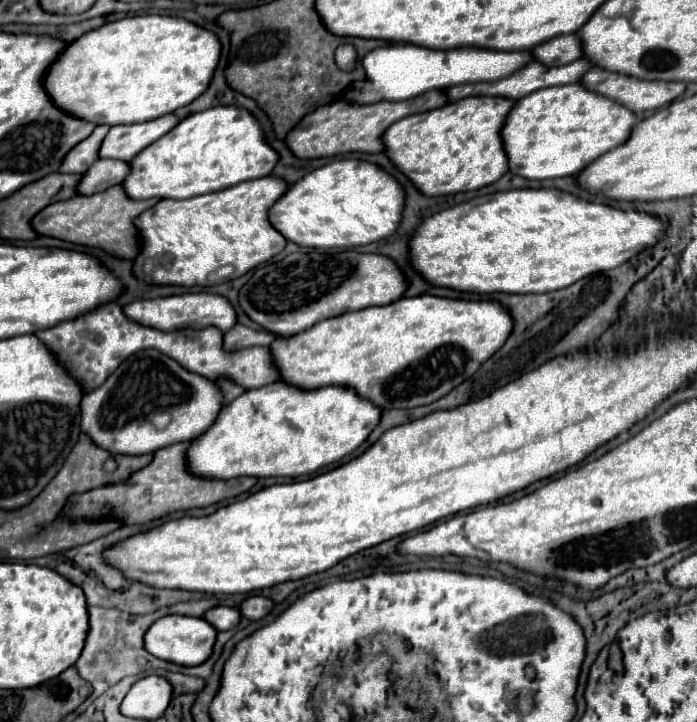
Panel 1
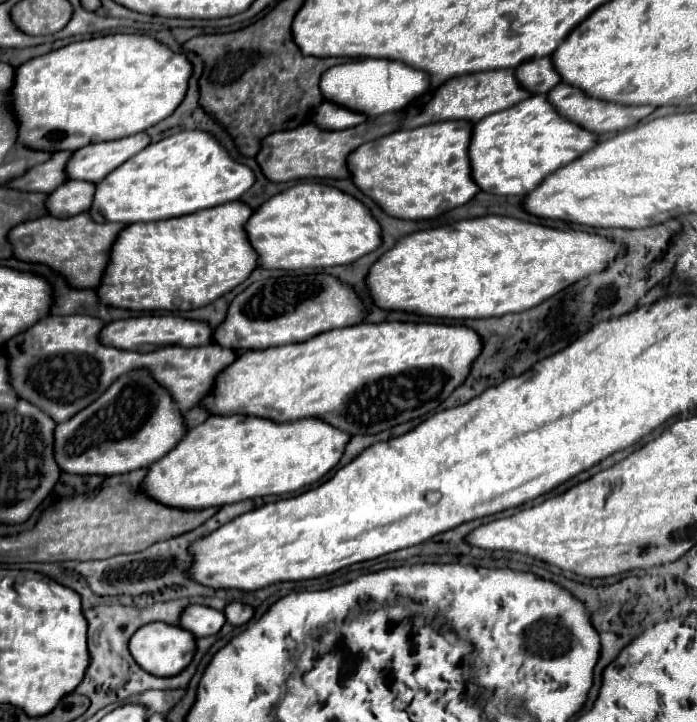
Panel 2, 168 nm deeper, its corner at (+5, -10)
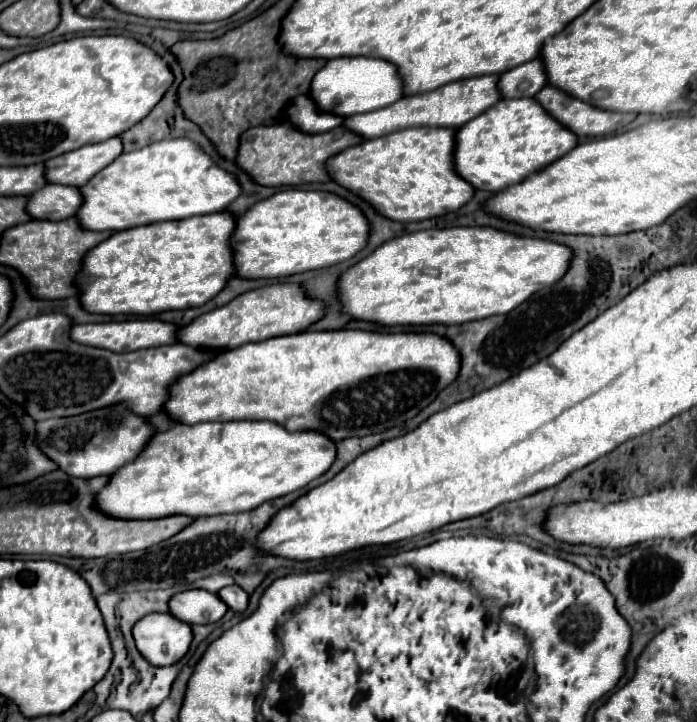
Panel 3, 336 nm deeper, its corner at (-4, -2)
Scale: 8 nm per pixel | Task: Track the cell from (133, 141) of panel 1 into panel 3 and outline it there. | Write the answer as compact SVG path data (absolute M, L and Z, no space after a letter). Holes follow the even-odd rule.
M108 138L104 142L88 144L82 146L80 150L62 154L60 158L52 158L44 164L46 182L80 188L104 166L114 162L114 158L118 158L120 152L122 152L120 138Z

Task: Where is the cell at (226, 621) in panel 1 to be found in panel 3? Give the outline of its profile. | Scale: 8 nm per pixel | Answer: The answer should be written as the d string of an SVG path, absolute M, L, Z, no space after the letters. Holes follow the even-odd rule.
M186 590L174 594L168 600L170 614L186 624L212 624L218 622L228 606L220 602L220 598L206 590Z

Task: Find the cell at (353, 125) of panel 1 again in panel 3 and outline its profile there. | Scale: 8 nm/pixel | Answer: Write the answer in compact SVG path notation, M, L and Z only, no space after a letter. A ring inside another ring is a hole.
M280 122L272 126L256 126L242 134L236 154L236 166L244 170L250 176L250 180L254 180L260 186L316 184L318 178L324 178L324 182L328 182L328 176L324 172L324 162L334 152L342 152L352 144L360 144L360 142L362 138L346 130L344 126L338 126L324 134L304 134L288 122Z

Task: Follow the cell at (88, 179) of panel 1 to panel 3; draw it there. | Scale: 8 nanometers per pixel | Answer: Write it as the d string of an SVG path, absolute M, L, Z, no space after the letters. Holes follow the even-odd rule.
M46 184L32 194L26 204L26 212L32 220L64 220L72 218L82 204L82 194L72 186Z

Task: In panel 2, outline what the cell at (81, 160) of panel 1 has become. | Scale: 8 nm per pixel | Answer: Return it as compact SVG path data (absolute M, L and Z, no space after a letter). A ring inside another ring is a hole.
M71 150L55 152L49 162L45 162L43 166L35 166L31 170L31 174L25 174L23 178L17 178L15 182L9 182L7 186L17 188L17 190L25 190L25 192L51 194L57 186L61 186L63 182L69 180L67 162L69 162L71 154L73 154Z

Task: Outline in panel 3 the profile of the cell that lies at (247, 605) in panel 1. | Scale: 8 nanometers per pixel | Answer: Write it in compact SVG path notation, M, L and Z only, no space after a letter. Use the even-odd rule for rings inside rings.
M236 584L218 590L218 596L220 596L220 600L222 600L228 608L232 608L234 612L242 612L242 610L246 610L246 606L248 606L248 594L246 594L240 586L236 586Z

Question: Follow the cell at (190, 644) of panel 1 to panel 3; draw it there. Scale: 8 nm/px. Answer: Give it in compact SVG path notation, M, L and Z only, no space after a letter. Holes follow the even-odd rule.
M148 614L140 618L132 628L132 636L138 652L152 666L170 666L178 662L192 642L190 624L172 618L172 614Z

